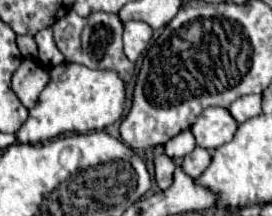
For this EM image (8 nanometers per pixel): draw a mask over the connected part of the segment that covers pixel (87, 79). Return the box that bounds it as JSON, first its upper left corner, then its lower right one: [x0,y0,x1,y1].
[16,63,126,143]

